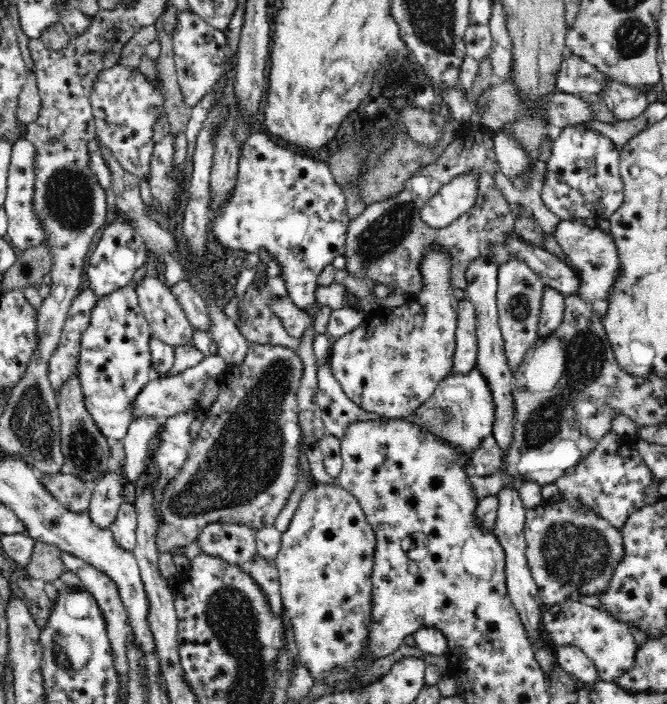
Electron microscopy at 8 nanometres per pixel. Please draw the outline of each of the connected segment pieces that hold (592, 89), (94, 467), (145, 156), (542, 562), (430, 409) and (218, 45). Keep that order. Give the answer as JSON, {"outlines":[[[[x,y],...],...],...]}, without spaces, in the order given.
{"outlines":[[[[570,53],[564,55],[554,77],[556,89],[568,94],[579,92],[598,93],[601,91],[606,75],[581,56]]],[[[77,375],[72,376],[60,390],[58,396],[61,447],[64,453],[64,466],[60,472],[80,478],[91,486],[92,482],[106,476],[114,469],[110,456],[110,444],[97,429],[92,417],[85,409],[84,399]]],[[[118,64],[115,68],[100,72],[90,94],[97,139],[126,172],[141,180],[149,176],[155,144],[152,125],[164,107],[163,96],[154,92],[154,89],[157,88],[154,88],[138,69],[130,70]]],[[[562,496],[556,502],[542,500],[535,507],[528,507],[525,515],[525,555],[537,584],[537,600],[543,607],[569,599],[588,601],[610,588],[616,566],[626,556],[620,529],[616,529],[586,503],[580,503],[578,497],[574,497],[571,503]]],[[[475,368],[472,370],[469,370],[467,372],[467,374],[461,374],[460,376],[452,376],[452,382],[450,382],[450,376],[446,375],[444,377],[442,377],[440,379],[440,382],[437,382],[437,387],[435,391],[432,391],[432,394],[424,401],[421,402],[414,410],[414,412],[411,412],[408,416],[406,416],[405,419],[400,419],[400,420],[406,420],[406,422],[408,422],[409,424],[415,424],[416,426],[421,426],[421,430],[423,430],[423,432],[425,432],[425,434],[429,434],[429,436],[433,436],[438,442],[443,442],[443,444],[447,444],[447,446],[451,446],[451,448],[453,448],[453,450],[455,450],[455,452],[457,452],[457,456],[459,456],[459,464],[461,464],[461,468],[463,468],[463,470],[466,470],[468,472],[471,473],[472,471],[472,456],[474,456],[474,452],[476,452],[476,450],[478,450],[478,448],[480,448],[480,445],[482,445],[482,442],[484,442],[484,440],[490,436],[493,436],[493,423],[494,423],[494,403],[492,402],[492,395],[490,393],[490,389],[488,388],[487,382],[483,379],[483,377],[481,376],[481,374],[478,372],[478,370],[476,370]]],[[[178,9],[176,12],[176,28],[172,32],[173,59],[176,64],[177,81],[181,92],[181,100],[186,106],[194,107],[212,93],[220,78],[226,72],[228,62],[228,37],[224,31],[210,26],[200,15],[190,9]]]]}

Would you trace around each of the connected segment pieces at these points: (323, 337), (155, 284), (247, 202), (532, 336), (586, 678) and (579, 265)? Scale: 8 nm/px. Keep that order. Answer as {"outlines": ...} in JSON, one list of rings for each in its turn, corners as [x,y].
{"outlines":[[[[316,333],[312,337],[312,346],[314,351],[314,356],[318,360],[318,370],[317,370],[317,385],[318,390],[315,396],[315,403],[320,407],[321,418],[323,419],[324,425],[326,425],[326,430],[328,434],[331,434],[337,440],[344,440],[346,436],[346,430],[350,424],[356,423],[386,423],[387,418],[377,414],[376,412],[369,412],[365,410],[364,407],[360,407],[358,403],[352,401],[350,397],[344,392],[338,379],[334,377],[332,373],[331,365],[328,364],[330,352],[330,339],[326,333]]],[[[158,278],[145,279],[136,289],[138,302],[148,319],[151,334],[174,348],[194,346],[194,327],[186,317],[180,301]]],[[[252,134],[243,145],[238,162],[236,182],[230,196],[222,206],[213,210],[209,230],[223,248],[258,252],[264,248],[282,263],[285,280],[292,302],[306,311],[317,302],[314,289],[324,266],[332,263],[337,254],[344,253],[344,246],[351,219],[347,214],[346,194],[334,179],[327,163],[311,156],[300,155],[287,148],[276,146],[264,134]]],[[[516,258],[498,266],[498,284],[495,292],[497,311],[499,312],[499,328],[504,339],[504,348],[510,369],[524,358],[525,350],[539,338],[541,300],[546,287],[540,276],[524,262]]],[[[558,645],[556,660],[569,676],[584,683],[599,681],[599,674],[594,662],[578,647]]],[[[560,219],[552,233],[561,249],[566,253],[566,259],[568,259],[566,264],[574,265],[574,270],[582,278],[583,284],[578,294],[594,303],[594,309],[600,313],[601,318],[607,305],[609,288],[612,287],[618,276],[617,250],[616,245],[613,244],[613,238],[599,228],[590,228],[588,224],[582,223],[582,220],[576,219]]]]}

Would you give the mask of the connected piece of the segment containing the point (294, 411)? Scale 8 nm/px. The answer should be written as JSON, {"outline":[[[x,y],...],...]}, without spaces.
{"outline":[[[250,344],[242,364],[227,367],[219,375],[218,398],[208,409],[208,420],[202,422],[184,468],[164,490],[164,500],[160,502],[164,522],[156,534],[158,552],[170,552],[175,546],[192,543],[211,523],[244,523],[258,530],[259,526],[275,522],[300,480],[301,430],[297,390],[302,371],[302,361],[293,350],[269,344]]]}

